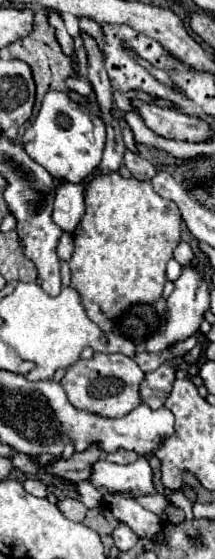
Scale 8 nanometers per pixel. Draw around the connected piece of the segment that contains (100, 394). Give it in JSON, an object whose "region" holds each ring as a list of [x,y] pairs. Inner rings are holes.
{"region":[[[96,353],[94,359],[88,361],[80,359],[72,367],[68,367],[62,379],[62,387],[74,407],[96,413],[100,417],[116,419],[128,415],[142,403],[138,387],[144,381],[144,377],[146,377],[144,371],[136,365],[132,357],[126,357],[122,353],[112,353],[112,355]],[[92,383],[94,383],[94,395],[92,395]]]}

